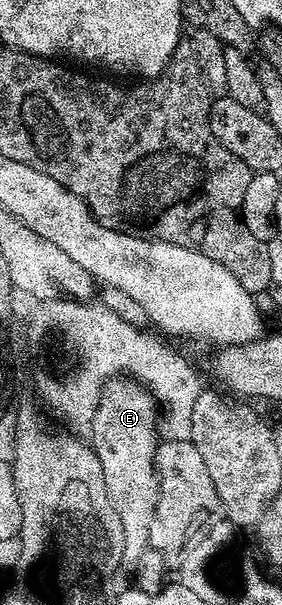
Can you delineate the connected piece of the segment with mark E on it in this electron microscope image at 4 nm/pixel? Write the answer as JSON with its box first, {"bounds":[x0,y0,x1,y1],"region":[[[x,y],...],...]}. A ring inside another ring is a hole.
{"bounds":[90,382,160,573],"region":[[[120,382],[105,387],[101,402],[90,425],[90,447],[102,464],[106,494],[122,522],[123,571],[135,573],[138,558],[150,547],[150,522],[158,506],[160,483],[156,478],[156,446],[158,443],[158,406],[143,387],[123,388]]]}

